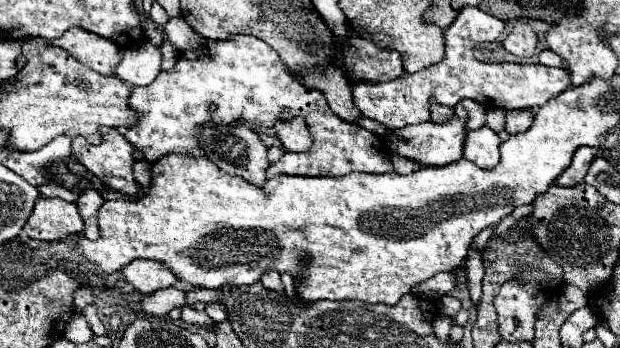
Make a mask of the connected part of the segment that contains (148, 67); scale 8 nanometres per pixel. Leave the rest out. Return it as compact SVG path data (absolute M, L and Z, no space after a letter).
M151 43L127 47L117 67L117 77L129 85L149 85L161 73L161 51Z

